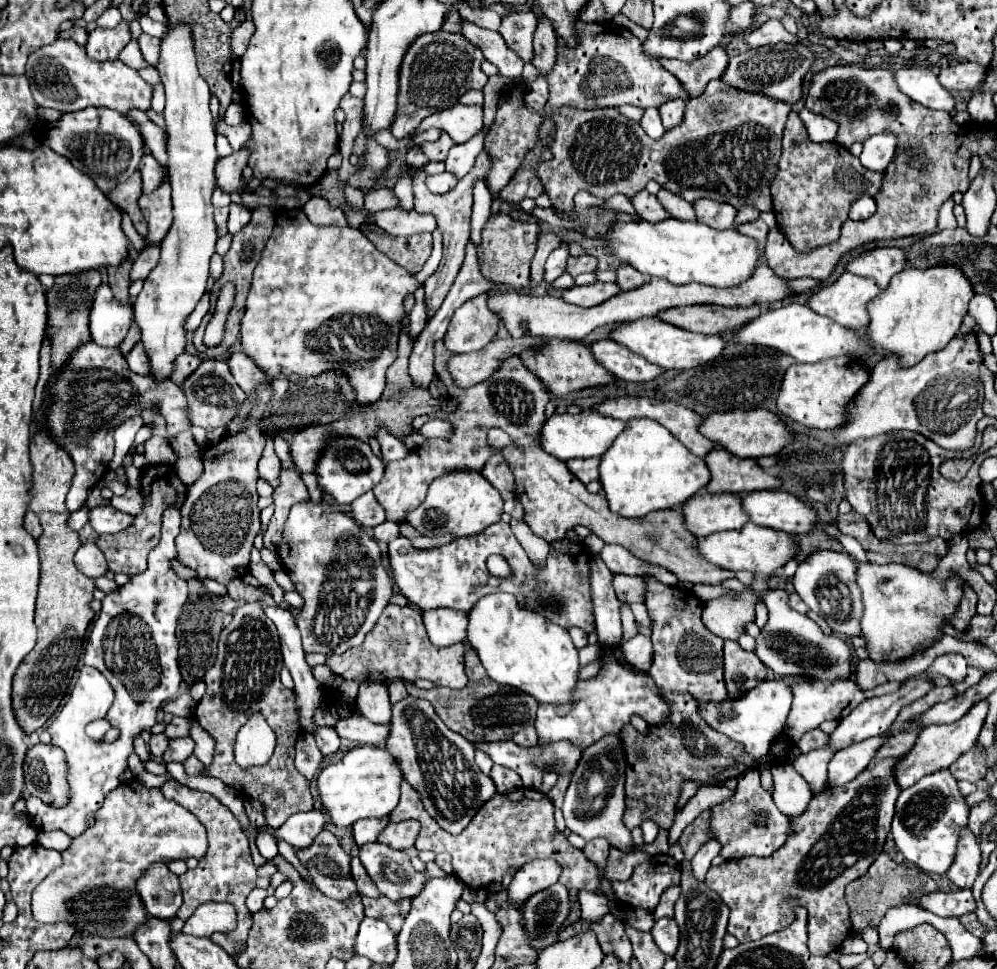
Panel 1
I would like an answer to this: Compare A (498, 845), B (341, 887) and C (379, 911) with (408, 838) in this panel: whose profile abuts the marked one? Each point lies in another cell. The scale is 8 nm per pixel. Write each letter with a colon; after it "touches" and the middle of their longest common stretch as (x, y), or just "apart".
A: touches (417, 822)
B: apart
C: apart

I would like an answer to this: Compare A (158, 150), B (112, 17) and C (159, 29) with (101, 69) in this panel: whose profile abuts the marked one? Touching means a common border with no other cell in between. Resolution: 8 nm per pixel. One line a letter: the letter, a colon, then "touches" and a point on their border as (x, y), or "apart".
A: touches (135, 108)
B: apart
C: apart

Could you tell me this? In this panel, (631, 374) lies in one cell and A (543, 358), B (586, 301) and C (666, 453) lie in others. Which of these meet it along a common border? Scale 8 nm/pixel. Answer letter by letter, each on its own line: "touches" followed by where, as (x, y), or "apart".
A: touches (600, 363)
B: apart
C: apart

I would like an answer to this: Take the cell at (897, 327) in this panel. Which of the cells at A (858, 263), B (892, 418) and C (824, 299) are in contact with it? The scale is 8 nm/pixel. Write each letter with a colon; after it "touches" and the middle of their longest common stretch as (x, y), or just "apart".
A: touches (892, 277)
B: touches (921, 359)
C: touches (867, 307)

